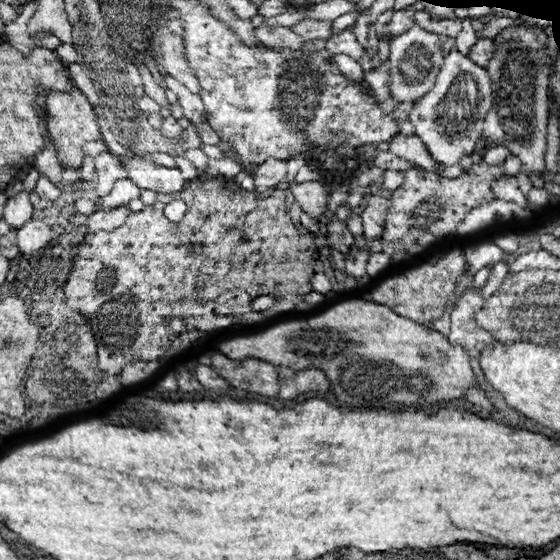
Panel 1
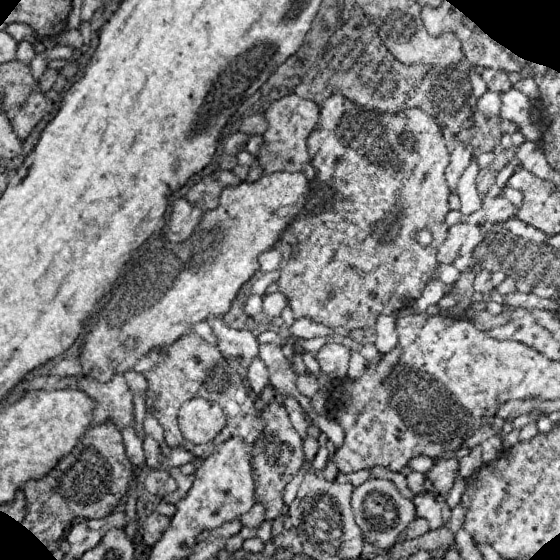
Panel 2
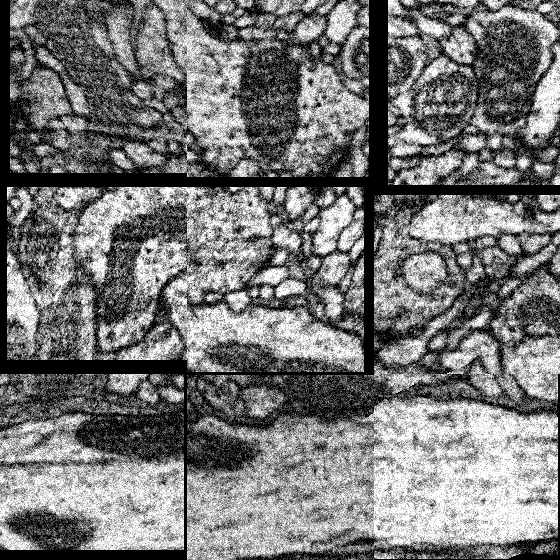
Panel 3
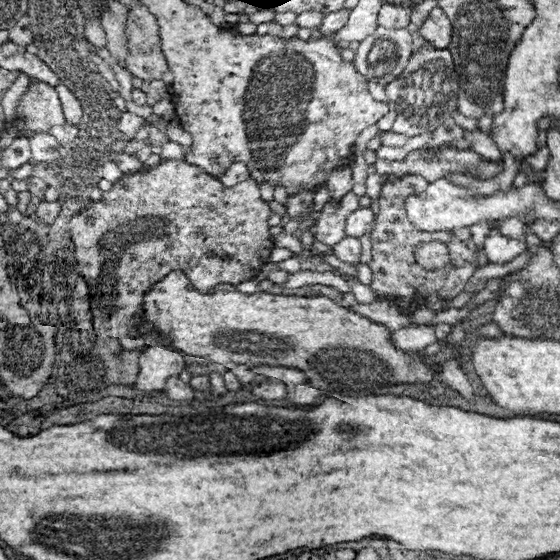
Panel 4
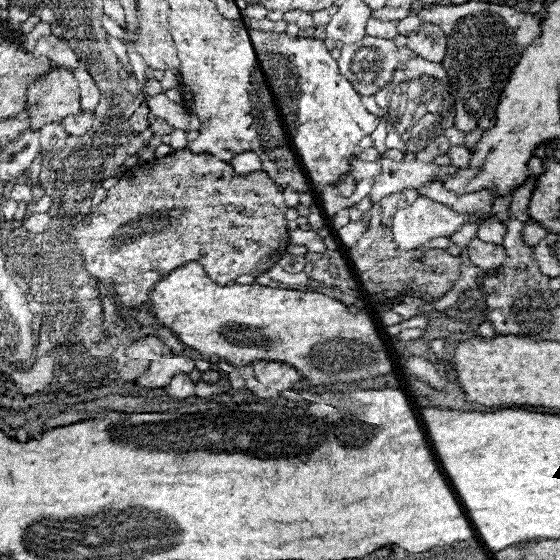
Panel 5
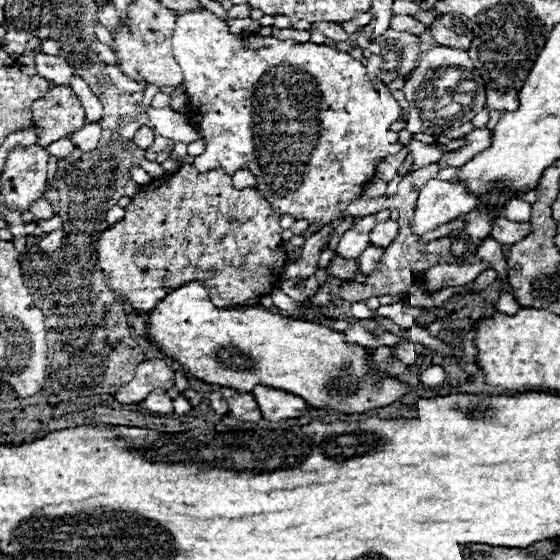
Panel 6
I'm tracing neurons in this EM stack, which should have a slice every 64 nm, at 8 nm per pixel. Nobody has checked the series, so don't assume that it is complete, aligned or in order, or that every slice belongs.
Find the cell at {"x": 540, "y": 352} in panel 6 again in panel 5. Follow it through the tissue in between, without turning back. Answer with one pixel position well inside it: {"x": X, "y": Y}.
{"x": 504, "y": 372}

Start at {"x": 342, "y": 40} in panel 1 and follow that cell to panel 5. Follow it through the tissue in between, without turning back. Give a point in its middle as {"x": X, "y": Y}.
{"x": 321, "y": 18}

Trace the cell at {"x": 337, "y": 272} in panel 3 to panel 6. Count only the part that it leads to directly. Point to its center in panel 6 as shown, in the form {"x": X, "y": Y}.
{"x": 369, "y": 259}

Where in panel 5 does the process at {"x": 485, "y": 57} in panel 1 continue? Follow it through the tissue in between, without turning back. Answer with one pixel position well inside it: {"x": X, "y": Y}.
{"x": 429, "y": 42}

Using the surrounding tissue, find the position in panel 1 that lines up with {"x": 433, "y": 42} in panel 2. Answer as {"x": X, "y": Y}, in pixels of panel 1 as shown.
{"x": 8, "y": 315}

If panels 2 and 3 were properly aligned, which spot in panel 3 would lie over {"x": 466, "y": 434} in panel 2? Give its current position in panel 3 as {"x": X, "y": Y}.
{"x": 265, "y": 48}

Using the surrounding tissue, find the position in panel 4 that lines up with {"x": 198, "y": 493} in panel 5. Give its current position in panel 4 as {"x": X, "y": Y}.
{"x": 212, "y": 497}

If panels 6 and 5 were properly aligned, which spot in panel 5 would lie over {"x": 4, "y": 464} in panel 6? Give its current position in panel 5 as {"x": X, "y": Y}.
{"x": 12, "y": 463}

